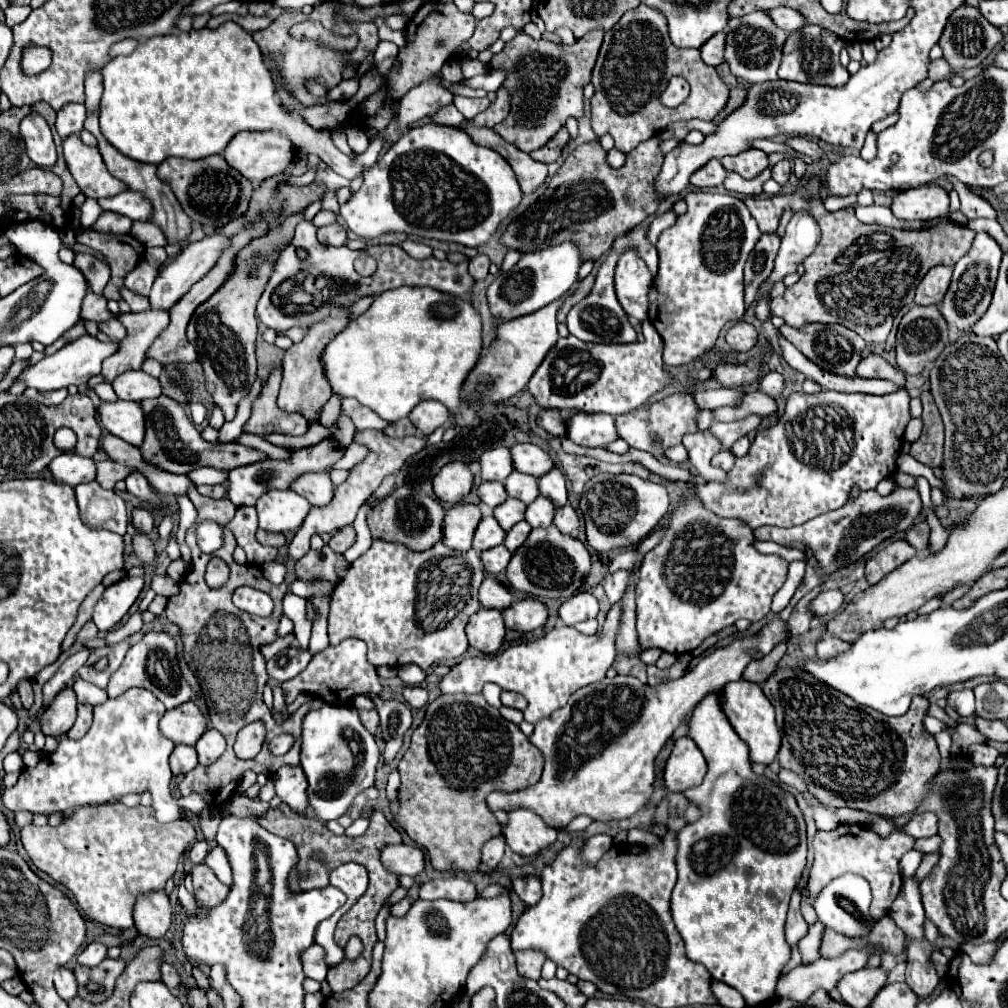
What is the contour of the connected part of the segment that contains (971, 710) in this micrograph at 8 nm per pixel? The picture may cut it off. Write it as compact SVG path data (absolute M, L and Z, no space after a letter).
M971 689L951 691L947 695L947 705L953 707L961 717L975 715L975 697L973 697L973 691Z

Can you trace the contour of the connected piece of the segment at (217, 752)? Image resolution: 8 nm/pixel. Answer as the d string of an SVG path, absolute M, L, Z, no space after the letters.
M207 729L201 735L201 739L195 745L195 749L197 749L197 755L199 755L199 763L201 765L211 765L225 751L225 737L217 729Z

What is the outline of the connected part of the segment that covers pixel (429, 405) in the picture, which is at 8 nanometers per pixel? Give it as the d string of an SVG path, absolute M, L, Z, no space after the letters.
M421 401L411 413L409 413L409 419L413 421L413 425L429 435L433 433L435 429L439 429L445 421L449 421L449 409L439 403L439 401Z

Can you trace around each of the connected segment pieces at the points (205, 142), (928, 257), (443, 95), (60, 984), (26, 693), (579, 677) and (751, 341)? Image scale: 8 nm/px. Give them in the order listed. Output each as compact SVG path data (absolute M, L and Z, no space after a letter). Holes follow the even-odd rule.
M233 21L223 23L219 29L205 27L181 35L153 37L139 43L131 55L111 59L101 75L101 133L117 151L139 163L159 165L167 157L203 159L223 153L239 131L281 131L301 153L319 155L349 181L363 177L377 163L381 149L377 137L373 137L369 149L351 159L333 145L329 133L319 133L305 121L285 113L257 43Z
M809 177L799 181L797 189L805 189L803 193L789 193L789 195L773 195L773 197L747 197L745 205L749 207L749 211L753 213L753 217L757 221L761 221L761 215L777 215L777 199L785 199L787 207L791 211L805 211L811 217L815 217L815 221L821 227L821 241L819 247L815 249L815 253L811 253L805 261L805 275L791 287L787 287L785 295L779 299L771 299L771 313L785 319L787 325L791 327L803 327L807 323L839 323L845 325L849 329L853 329L855 333L859 333L867 343L883 343L887 341L887 335L891 331L893 319L897 315L897 311L905 305L913 303L913 295L915 295L915 287L921 283L921 279L925 277L925 273L935 267L935 265L955 265L973 245L973 231L969 231L965 225L955 225L955 223L945 223L939 225L935 229L927 229L927 231L899 231L899 229L889 229L889 227L879 227L879 225L865 225L861 221L857 221L853 207L845 207L839 209L835 213L827 211L823 201L821 201L821 189L823 183L819 177ZM857 241L857 251L847 251L849 245L853 245Z
M435 75L433 79L411 89L399 101L399 113L397 113L399 129L405 131L409 129L411 123L421 121L421 117L433 117L439 109L451 103L453 103L453 95L447 89L439 87L439 75Z
M59 967L55 971L55 989L65 1001L71 1001L77 995L77 981L75 981L75 975L71 969Z
M29 681L21 683L21 687L17 687L17 691L19 691L19 697L21 697L21 703L23 703L23 707L25 707L25 709L31 709L31 705L33 705L33 699L35 699L31 683L29 683Z
M617 601L607 613L605 629L591 637L579 633L575 627L555 627L545 637L531 643L511 645L503 653L467 657L441 677L439 689L441 693L477 695L487 681L493 681L505 691L523 695L529 701L529 723L537 725L541 719L561 709L577 689L605 679L605 673L615 659L615 637L621 627L621 609L623 603Z
M739 321L735 323L729 331L727 331L727 345L733 349L733 351L749 351L755 347L757 343L757 329L751 325L751 323L745 323L745 321Z

